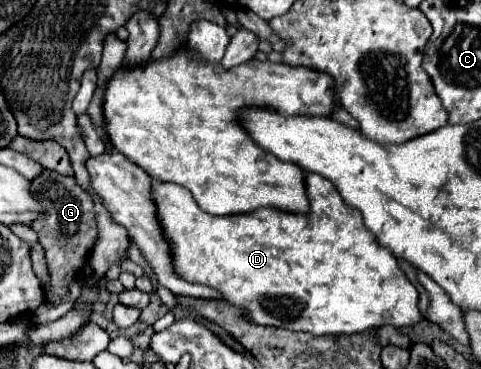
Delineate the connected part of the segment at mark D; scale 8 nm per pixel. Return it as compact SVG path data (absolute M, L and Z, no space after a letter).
M308 173L306 181L308 181L308 199L310 199L310 207L312 207L312 211L308 215L292 215L292 213L282 213L278 209L258 209L252 213L226 215L226 217L216 217L216 215L208 215L208 213L200 211L192 193L180 185L154 183L154 199L156 199L156 207L158 207L158 219L160 219L160 225L164 229L164 235L168 235L168 241L172 243L174 269L178 273L182 273L182 277L190 283L202 283L202 285L218 289L228 303L232 303L240 309L246 309L248 317L258 325L272 325L272 327L282 327L282 329L290 329L290 331L304 331L304 333L312 333L312 335L336 335L336 333L364 333L368 329L376 329L382 325L392 325L396 329L402 329L402 327L418 323L422 319L422 313L418 309L416 287L408 281L406 273L398 267L396 257L386 247L382 247L376 241L376 237L366 229L366 225L362 221L362 213L358 213L356 209L350 209L342 201L336 187L328 179L324 179L322 175Z

